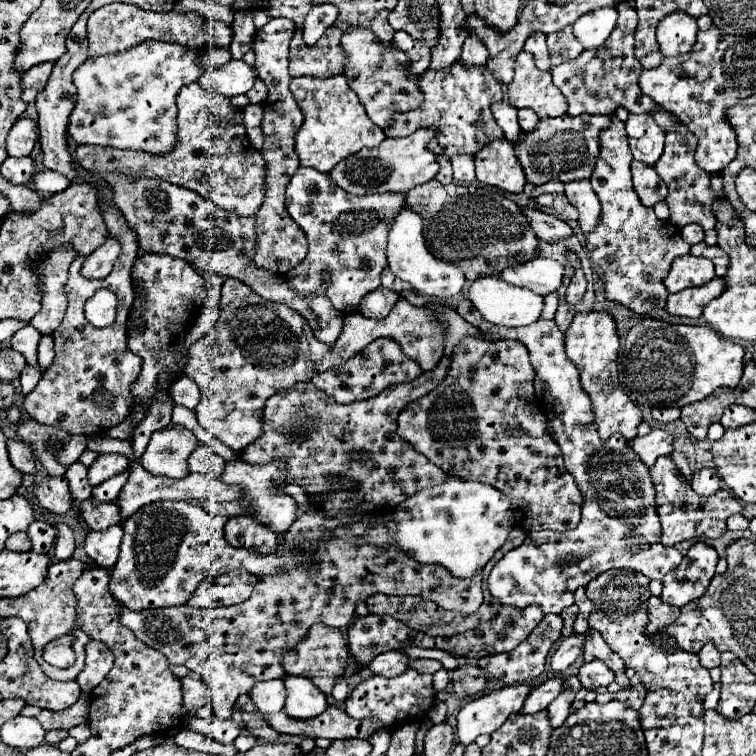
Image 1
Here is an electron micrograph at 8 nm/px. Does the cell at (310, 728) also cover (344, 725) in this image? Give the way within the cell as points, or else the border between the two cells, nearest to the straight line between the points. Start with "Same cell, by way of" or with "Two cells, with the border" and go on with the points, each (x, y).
Same cell, by way of (327, 731)

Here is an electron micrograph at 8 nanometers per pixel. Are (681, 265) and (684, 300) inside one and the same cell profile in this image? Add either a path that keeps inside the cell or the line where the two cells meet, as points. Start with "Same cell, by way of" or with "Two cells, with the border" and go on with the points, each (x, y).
Two cells, with the border (668, 294), (679, 293), (679, 291), (683, 291), (683, 289), (706, 285), (707, 283), (709, 283), (709, 281), (712, 281), (716, 276)

